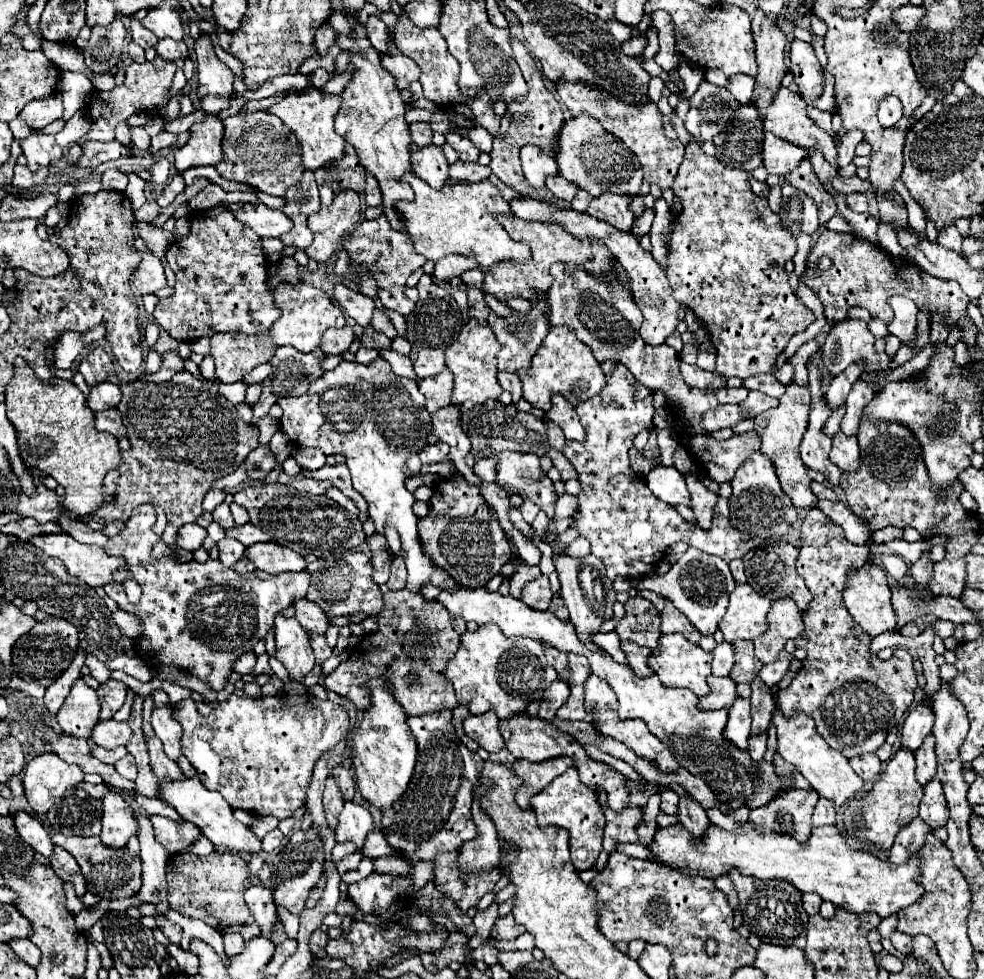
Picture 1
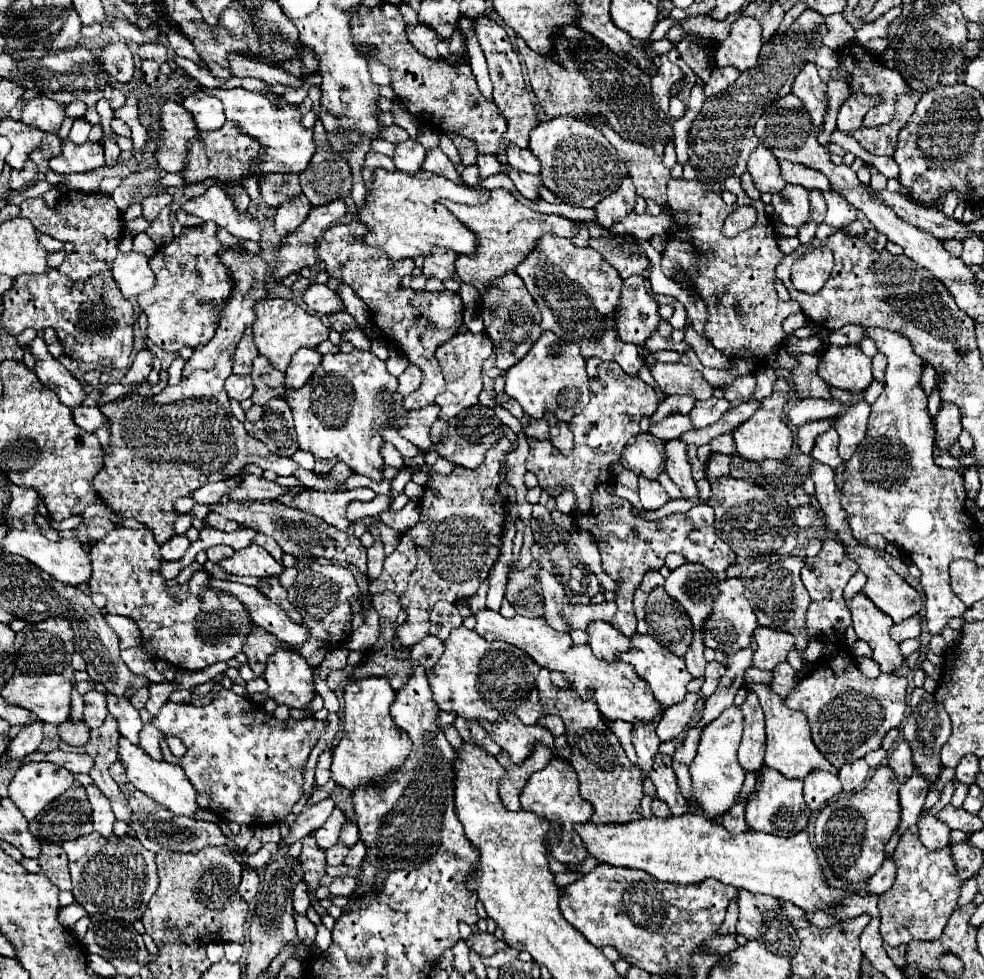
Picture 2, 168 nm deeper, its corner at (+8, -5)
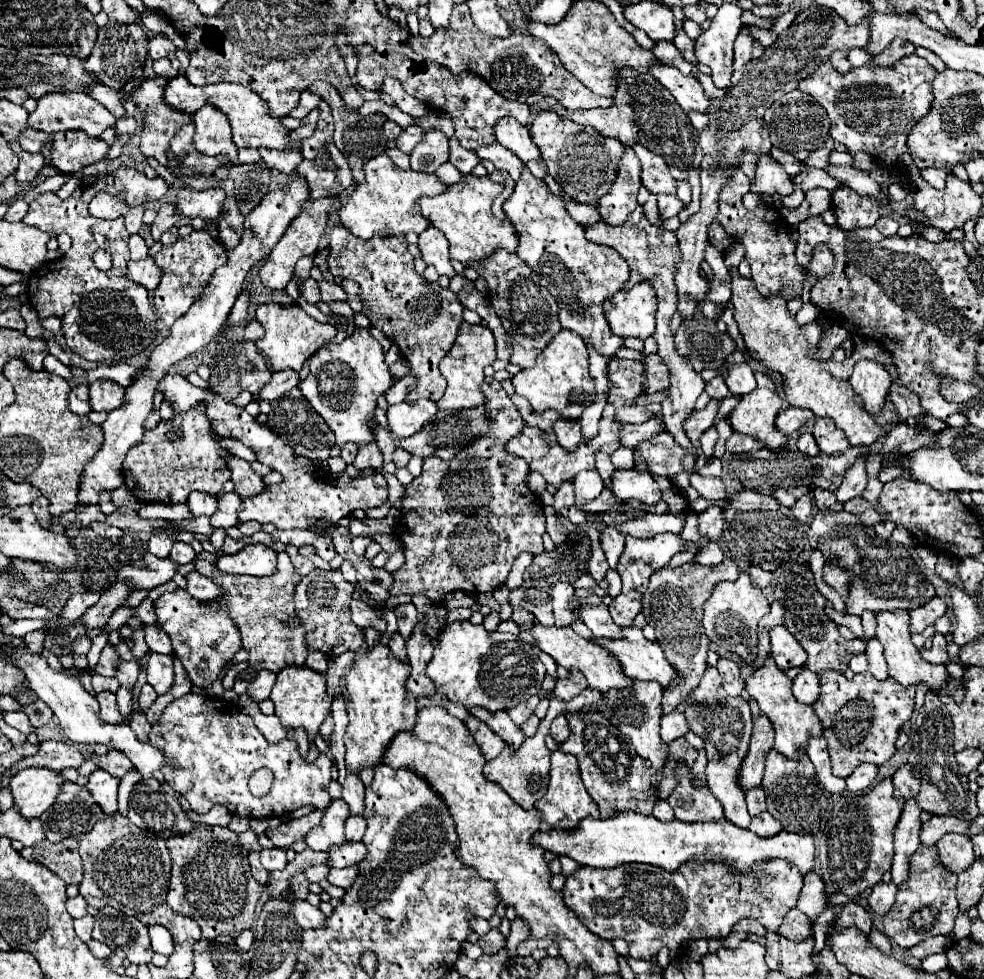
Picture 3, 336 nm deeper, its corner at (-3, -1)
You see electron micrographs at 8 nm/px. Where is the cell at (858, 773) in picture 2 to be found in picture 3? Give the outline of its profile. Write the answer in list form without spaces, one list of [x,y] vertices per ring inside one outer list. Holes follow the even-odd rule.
[[[860,764],[848,778],[846,778],[846,788],[850,792],[864,792],[868,790],[878,774],[878,766],[872,764]]]

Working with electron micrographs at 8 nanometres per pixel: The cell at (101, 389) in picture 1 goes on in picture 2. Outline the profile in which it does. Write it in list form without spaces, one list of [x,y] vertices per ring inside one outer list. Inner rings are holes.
[[[35,338],[31,342],[31,352],[35,356],[35,374],[37,378],[49,386],[65,406],[69,406],[71,410],[79,408],[87,396],[87,392],[81,388],[81,382],[77,378],[73,378],[69,374],[69,370],[65,370],[65,366],[55,360],[49,350],[47,344],[43,342],[43,338]]]

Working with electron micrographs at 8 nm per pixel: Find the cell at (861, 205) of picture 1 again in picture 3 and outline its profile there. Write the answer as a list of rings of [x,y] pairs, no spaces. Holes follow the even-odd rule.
[[[838,186],[832,192],[832,212],[836,216],[838,228],[842,230],[874,226],[880,218],[878,202],[872,202],[872,198],[864,198],[854,190],[848,190],[848,186]]]

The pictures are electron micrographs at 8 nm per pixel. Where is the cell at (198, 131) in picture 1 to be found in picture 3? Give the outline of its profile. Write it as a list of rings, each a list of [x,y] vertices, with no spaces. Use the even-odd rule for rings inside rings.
[[[156,76],[156,78],[146,78],[140,86],[136,86],[136,88],[126,96],[126,100],[132,100],[132,102],[140,108],[140,112],[144,114],[144,128],[142,128],[142,134],[140,134],[140,152],[142,152],[142,156],[146,156],[146,158],[156,158],[160,164],[166,164],[166,162],[168,162],[166,150],[170,148],[170,140],[172,140],[172,136],[176,134],[176,130],[192,120],[188,114],[182,114],[182,112],[178,112],[178,110],[172,110],[172,108],[164,102],[162,94],[164,94],[166,84],[168,84],[168,80],[166,80],[166,78],[160,78],[160,76]]]

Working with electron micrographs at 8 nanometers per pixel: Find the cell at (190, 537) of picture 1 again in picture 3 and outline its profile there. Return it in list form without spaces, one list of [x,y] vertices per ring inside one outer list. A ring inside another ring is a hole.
[[[174,542],[172,546],[172,552],[170,552],[170,558],[176,562],[176,564],[188,564],[196,558],[196,552],[192,550],[190,544],[184,544],[184,542]]]

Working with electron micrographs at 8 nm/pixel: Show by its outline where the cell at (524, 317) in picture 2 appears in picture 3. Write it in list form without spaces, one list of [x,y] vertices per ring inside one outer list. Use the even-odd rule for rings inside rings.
[[[496,250],[488,262],[468,262],[468,268],[474,268],[488,282],[488,298],[490,306],[502,318],[502,326],[508,332],[512,356],[510,364],[518,364],[520,368],[530,368],[538,354],[548,346],[548,342],[562,330],[558,320],[558,302],[556,298],[540,286],[540,278],[536,272],[526,266],[518,254]]]

